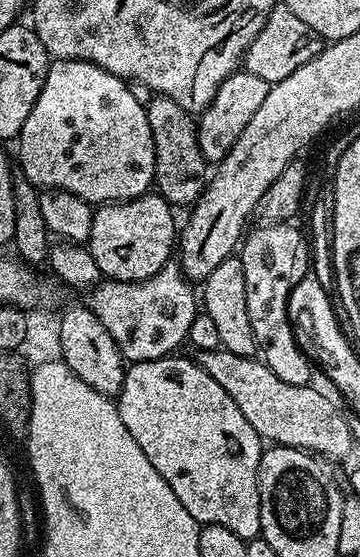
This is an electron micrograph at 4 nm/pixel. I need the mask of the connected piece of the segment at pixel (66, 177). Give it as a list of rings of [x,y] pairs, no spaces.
[[[53,60],[48,67],[34,111],[26,115],[18,138],[18,169],[24,178],[44,191],[61,189],[86,199],[93,207],[132,201],[143,197],[156,180],[154,135],[150,131],[148,110],[134,99],[129,82],[89,61]]]

